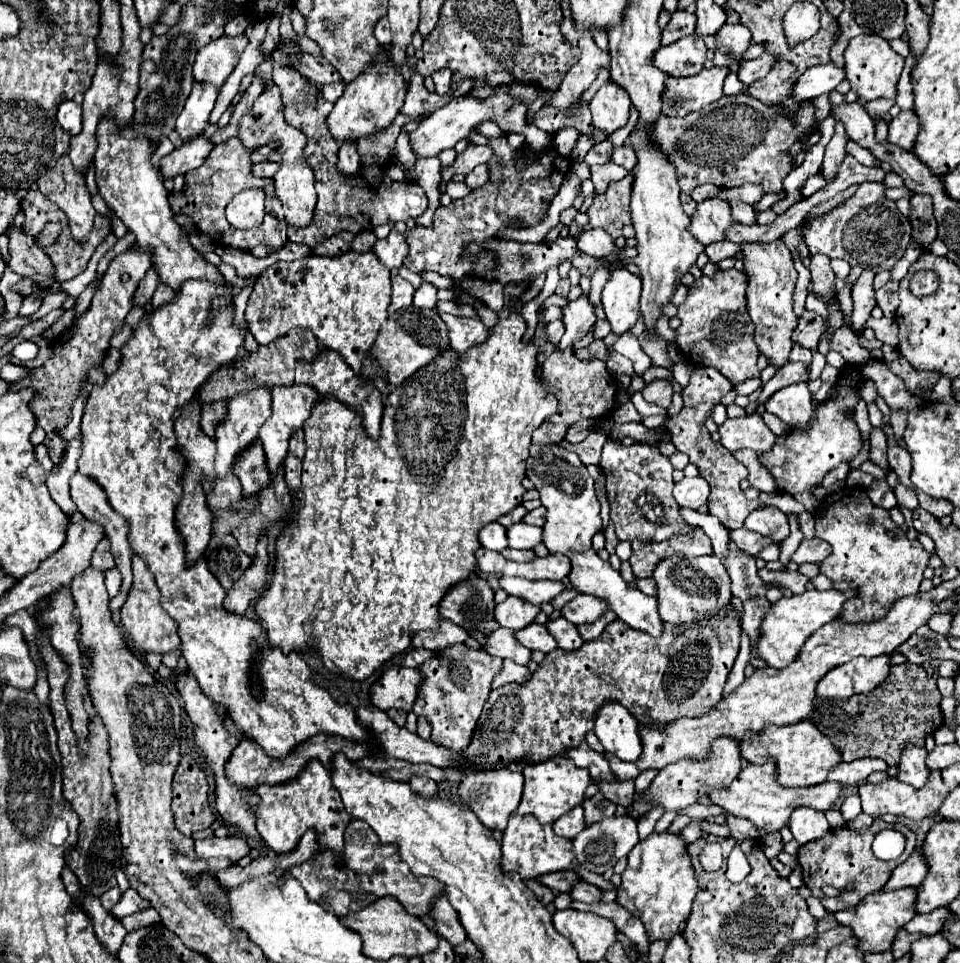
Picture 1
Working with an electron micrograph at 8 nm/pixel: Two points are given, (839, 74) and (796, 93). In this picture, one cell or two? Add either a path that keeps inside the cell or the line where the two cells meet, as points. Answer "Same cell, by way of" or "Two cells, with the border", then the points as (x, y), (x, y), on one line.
Same cell, by way of (825, 73)

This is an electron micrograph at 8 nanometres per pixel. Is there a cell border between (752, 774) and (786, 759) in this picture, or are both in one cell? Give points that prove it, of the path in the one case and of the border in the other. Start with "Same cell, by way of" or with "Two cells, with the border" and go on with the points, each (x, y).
Two cells, with the border (767, 757), (774, 758), (774, 762), (777, 764), (777, 781), (783, 787), (810, 787), (827, 781)

